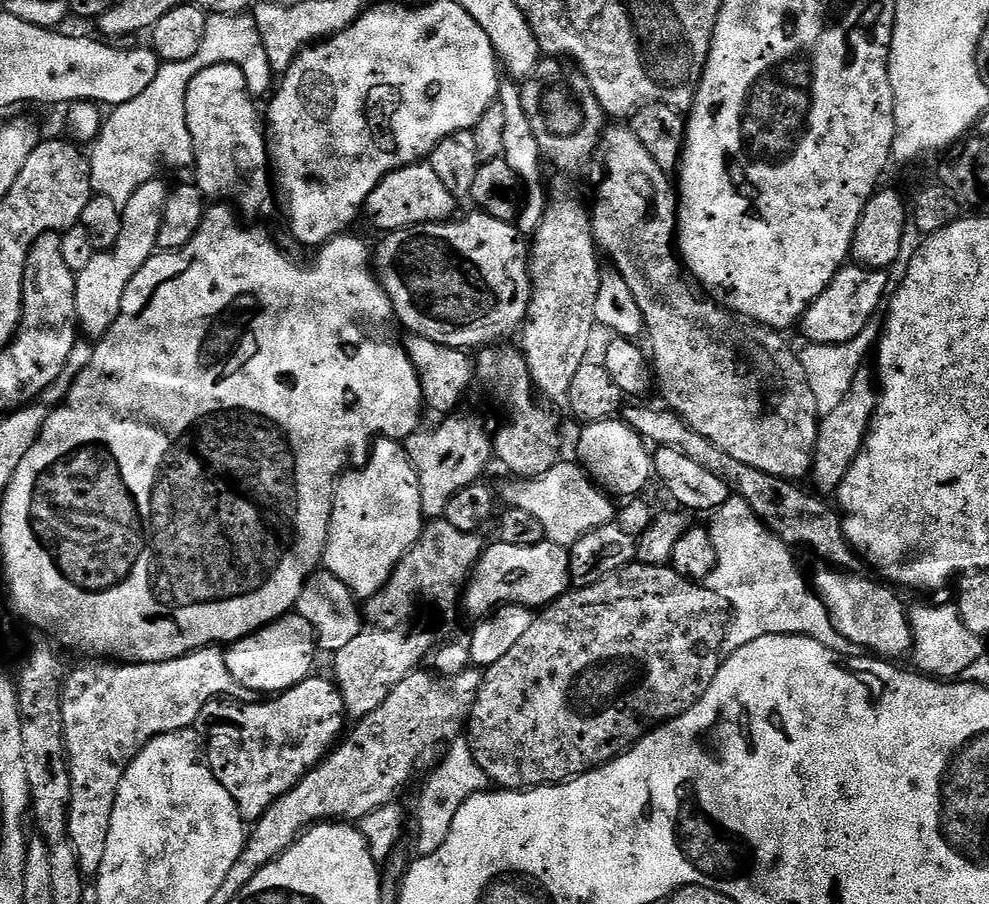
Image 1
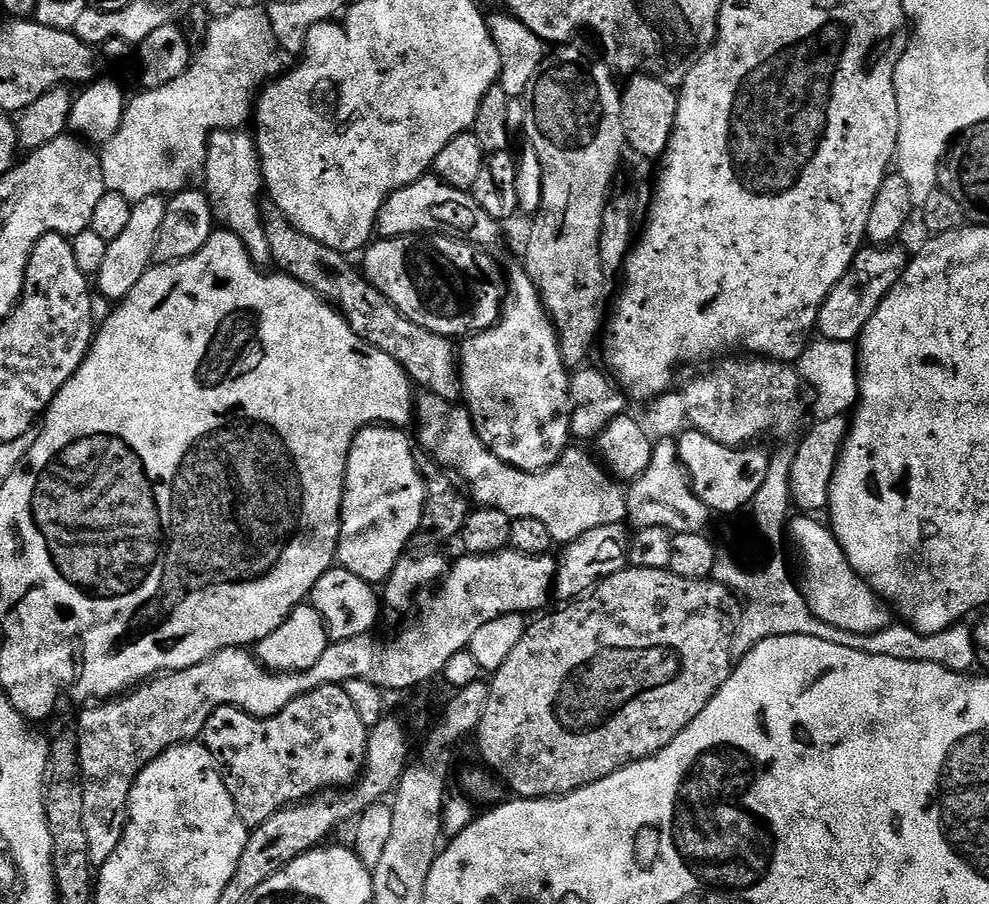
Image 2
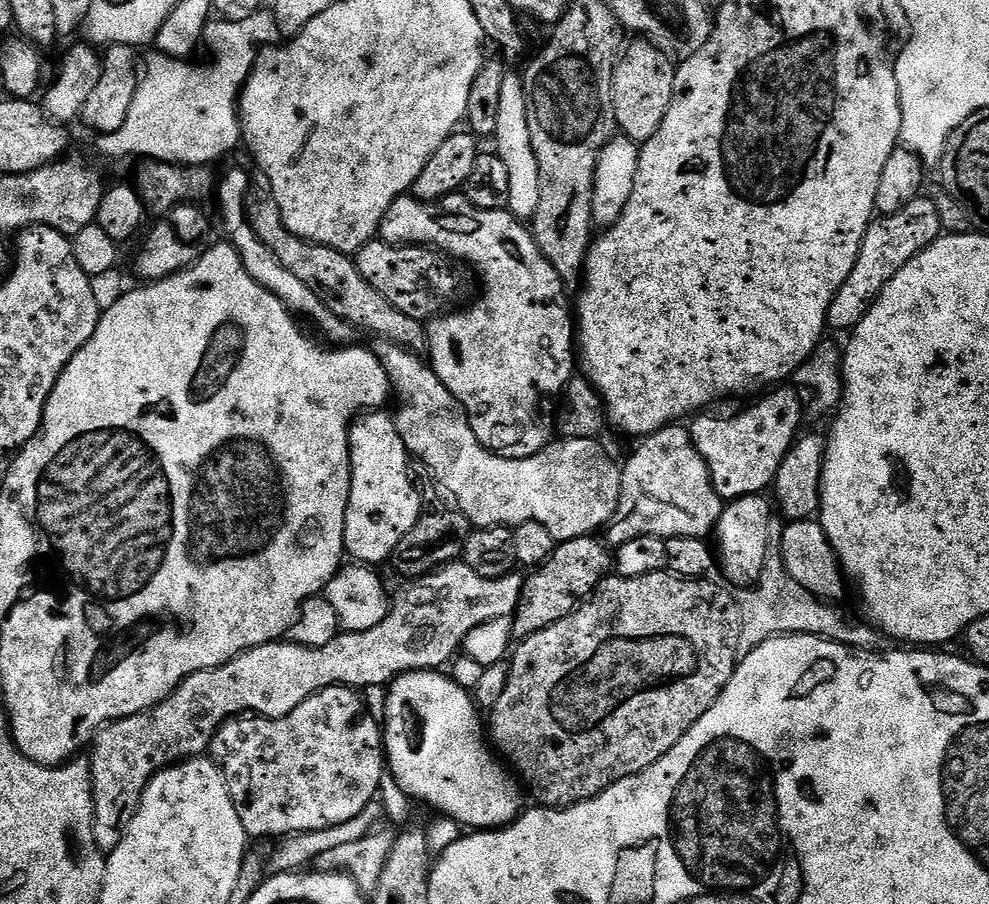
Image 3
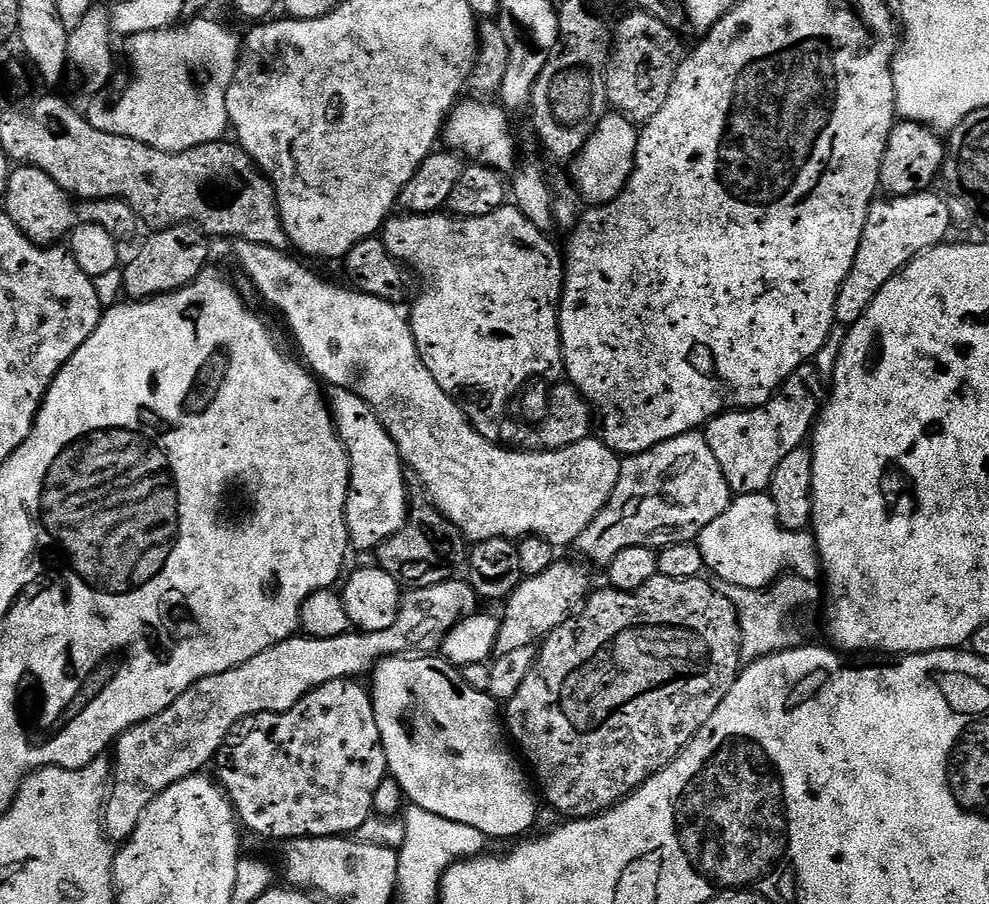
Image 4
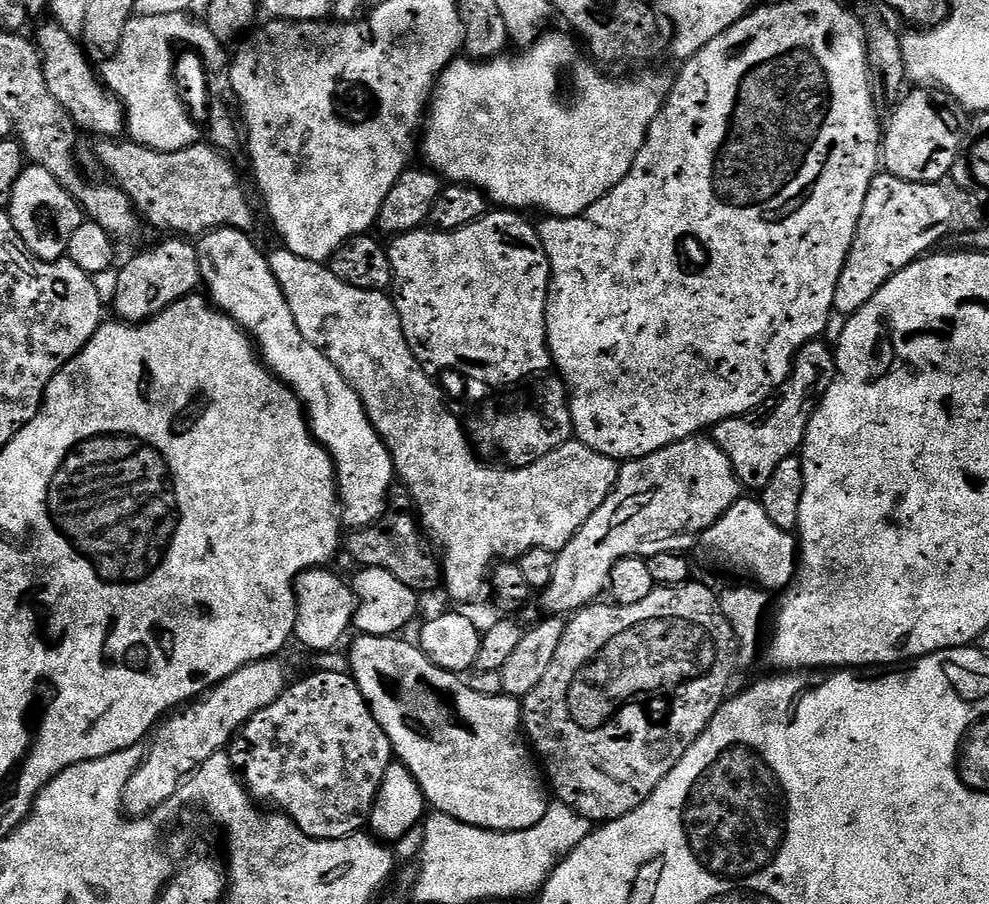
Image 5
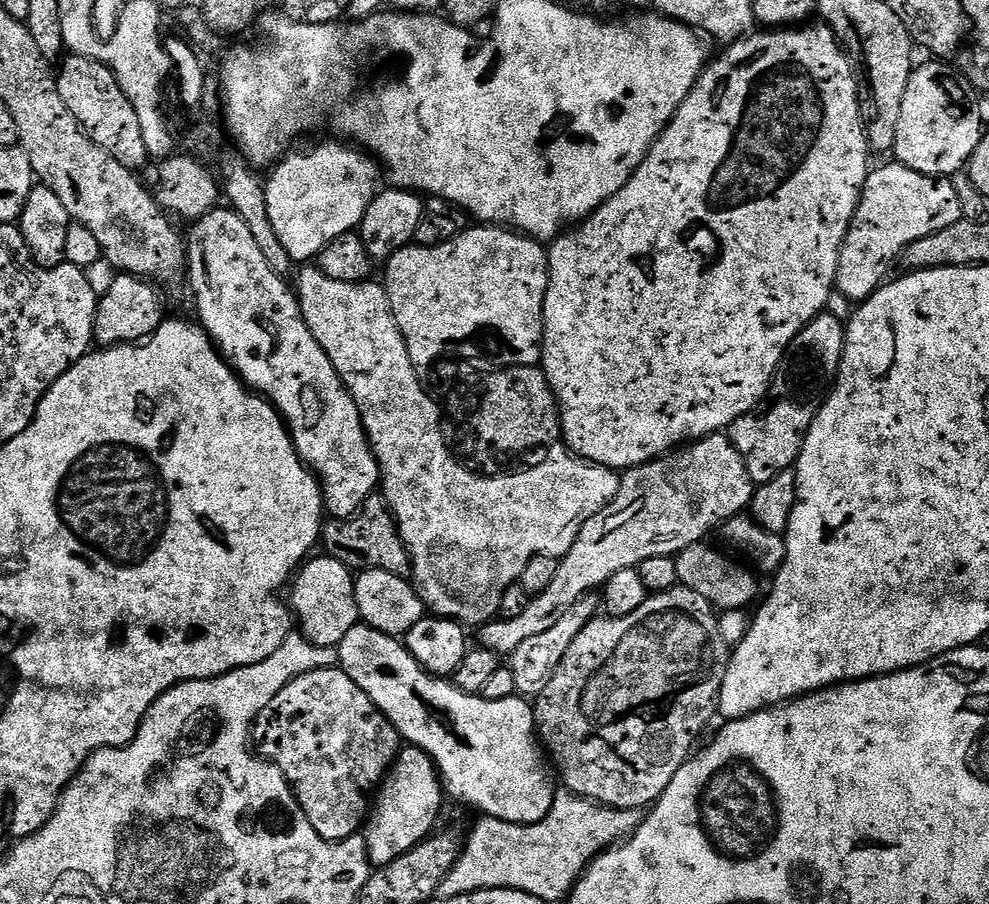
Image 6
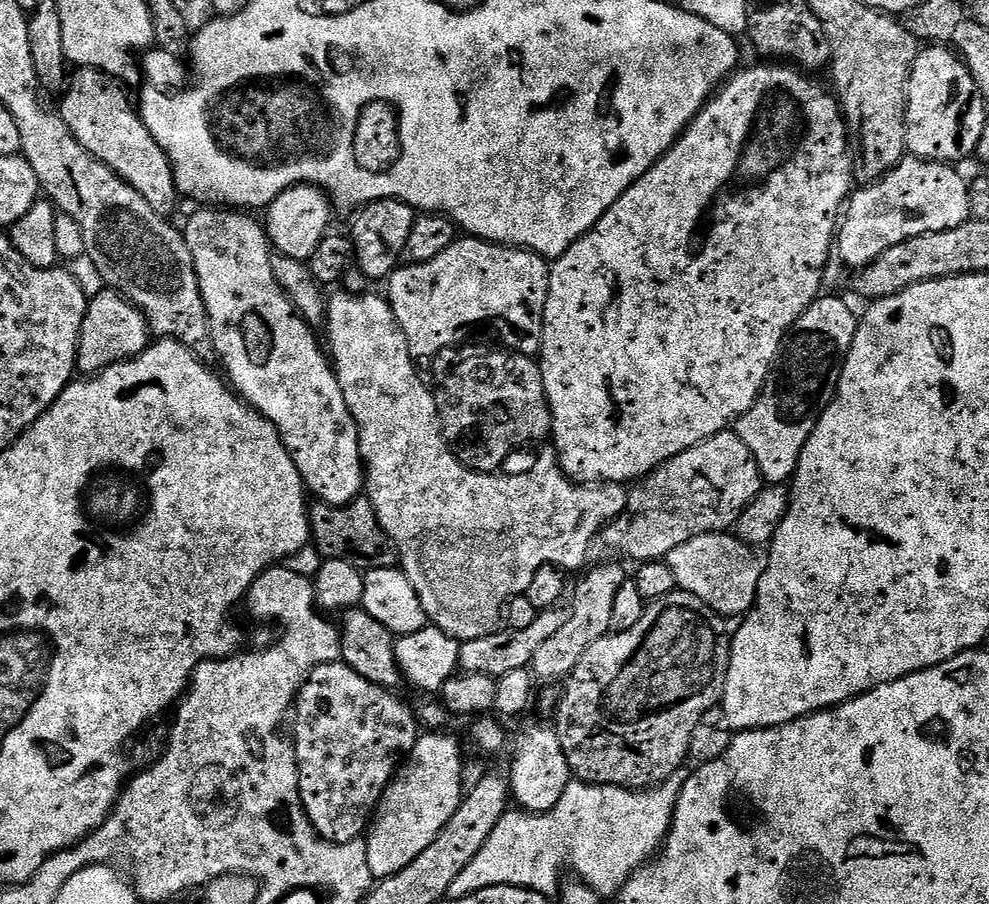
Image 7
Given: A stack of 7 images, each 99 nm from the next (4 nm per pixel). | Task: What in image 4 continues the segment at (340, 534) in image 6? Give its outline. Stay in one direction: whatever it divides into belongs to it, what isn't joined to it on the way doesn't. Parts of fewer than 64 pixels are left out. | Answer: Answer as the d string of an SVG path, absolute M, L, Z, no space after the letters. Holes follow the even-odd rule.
M434 506L428 508L413 507L408 520L398 534L375 549L375 563L386 570L401 585L412 588L425 588L435 584L445 584L457 575L456 567L467 561L470 551L469 541L462 533Z

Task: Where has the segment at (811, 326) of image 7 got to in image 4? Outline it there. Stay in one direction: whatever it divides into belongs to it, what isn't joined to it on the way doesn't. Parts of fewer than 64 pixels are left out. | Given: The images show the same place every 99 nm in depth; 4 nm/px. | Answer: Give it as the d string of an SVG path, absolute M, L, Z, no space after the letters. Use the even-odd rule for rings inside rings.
M806 362L784 379L775 396L757 408L741 408L723 412L708 421L702 429L704 441L710 446L726 482L736 496L767 493L772 487L774 470L790 450L801 447L820 415L826 399L826 380L820 377L815 363Z

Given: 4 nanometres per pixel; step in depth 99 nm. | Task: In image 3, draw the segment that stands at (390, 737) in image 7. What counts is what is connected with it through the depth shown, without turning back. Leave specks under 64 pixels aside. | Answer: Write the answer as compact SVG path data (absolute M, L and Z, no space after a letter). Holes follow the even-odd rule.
M347 686L334 688L321 688L302 706L294 706L290 714L286 714L277 720L269 720L267 716L249 715L247 718L233 718L226 721L223 726L214 734L210 749L210 759L220 768L224 775L226 790L230 790L230 802L234 802L234 810L238 810L238 818L242 818L242 826L250 838L256 836L278 836L285 838L296 835L296 833L326 830L330 827L341 826L344 822L356 822L368 808L371 800L377 799L382 774L386 770L386 757L384 755L384 733L379 719L376 720L368 713L366 705L360 701L361 693L357 689Z

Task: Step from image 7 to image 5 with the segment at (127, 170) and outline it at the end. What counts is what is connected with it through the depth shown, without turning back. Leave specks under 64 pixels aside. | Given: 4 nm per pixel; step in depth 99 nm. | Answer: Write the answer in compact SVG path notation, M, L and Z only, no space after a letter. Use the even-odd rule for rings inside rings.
M47 23L37 30L34 43L40 50L50 94L54 94L65 113L71 116L81 129L89 128L90 131L97 132L97 137L100 138L123 137L126 132L126 113L120 97L114 95L98 72L92 69L93 61L84 51L81 41L66 34L60 24Z

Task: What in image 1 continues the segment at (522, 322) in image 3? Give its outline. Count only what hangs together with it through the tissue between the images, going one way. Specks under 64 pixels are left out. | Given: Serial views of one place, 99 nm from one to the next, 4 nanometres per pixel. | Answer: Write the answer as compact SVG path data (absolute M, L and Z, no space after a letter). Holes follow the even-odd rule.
M421 162L394 170L382 178L382 182L366 198L363 215L380 231L380 234L396 232L399 228L409 228L415 224L433 224L439 220L450 220L457 215L457 197L434 174L431 163ZM489 346L479 353L480 360L478 356L479 379L481 376L490 387L496 389L498 395L504 396L504 408L508 411L508 421L494 436L494 456L512 471L513 477L539 478L561 459L560 420L552 413L555 411L551 407L538 399L523 351L519 347L504 347Z

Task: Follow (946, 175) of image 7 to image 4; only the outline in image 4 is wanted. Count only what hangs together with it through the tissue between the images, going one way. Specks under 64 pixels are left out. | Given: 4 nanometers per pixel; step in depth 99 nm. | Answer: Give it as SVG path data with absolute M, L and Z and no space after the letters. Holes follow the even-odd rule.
M925 190L909 196L877 198L872 201L854 266L850 274L846 274L846 282L842 282L838 302L834 306L837 325L850 326L858 322L870 302L874 302L878 290L882 290L890 278L898 275L915 256L945 243L947 236L944 235L952 228L950 210L947 209L945 197L935 196L934 193Z

